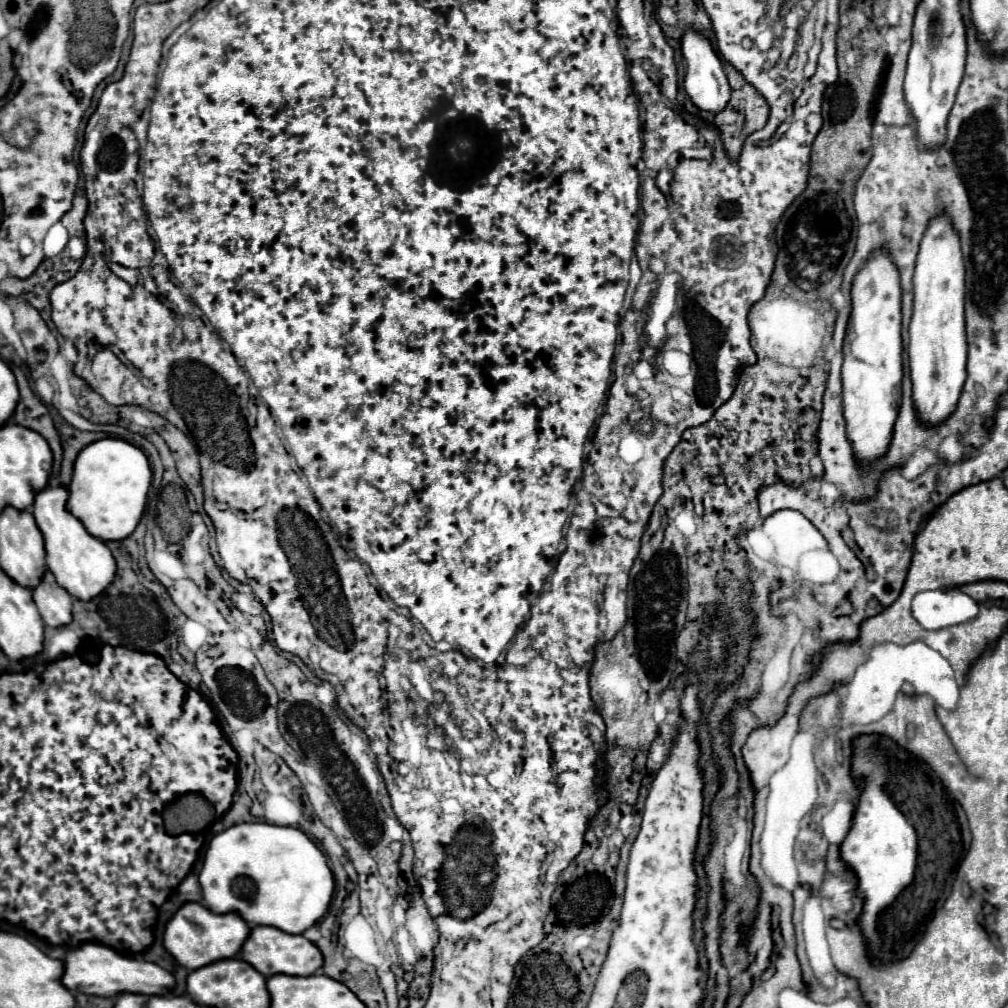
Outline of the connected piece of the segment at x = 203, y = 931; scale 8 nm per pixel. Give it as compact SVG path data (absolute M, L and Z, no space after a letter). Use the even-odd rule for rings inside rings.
M190 902L184 904L168 922L164 932L164 946L176 958L178 964L186 966L188 970L194 970L224 958L234 958L240 952L248 934L250 934L250 926L240 914L236 912L214 914L206 906Z

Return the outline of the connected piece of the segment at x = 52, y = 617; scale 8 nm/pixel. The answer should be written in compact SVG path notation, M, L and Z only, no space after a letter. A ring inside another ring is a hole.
M46 572L42 584L38 584L32 594L46 626L58 628L72 622L72 596L58 586L52 572Z

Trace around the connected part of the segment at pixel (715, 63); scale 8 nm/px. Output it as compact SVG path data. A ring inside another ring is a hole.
M688 30L682 36L682 54L688 62L688 70L686 70L686 78L684 78L684 90L690 96L690 100L700 110L706 110L706 112L712 112L712 114L722 112L728 106L728 100L730 100L730 86L728 86L728 78L722 70L722 62L716 56L710 40L706 36L694 32L694 30Z

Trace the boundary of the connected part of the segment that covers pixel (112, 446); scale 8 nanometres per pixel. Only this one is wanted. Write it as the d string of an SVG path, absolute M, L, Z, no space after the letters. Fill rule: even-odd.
M104 438L88 444L74 462L68 510L86 530L98 540L124 540L128 538L146 508L150 490L150 464L140 448L120 438Z

